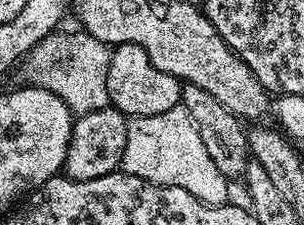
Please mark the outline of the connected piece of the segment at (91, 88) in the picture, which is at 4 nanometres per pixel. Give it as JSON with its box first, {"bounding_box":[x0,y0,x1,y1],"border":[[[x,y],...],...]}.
{"bounding_box":[22,32,112,115],"border":[[[56,32],[45,36],[30,52],[22,63],[27,73],[26,81],[56,94],[72,115],[88,114],[94,110],[104,110],[110,103],[107,73],[112,47],[97,40],[92,34],[62,34]]]}

